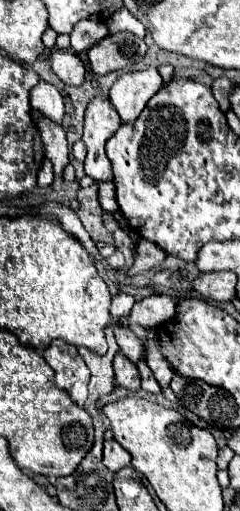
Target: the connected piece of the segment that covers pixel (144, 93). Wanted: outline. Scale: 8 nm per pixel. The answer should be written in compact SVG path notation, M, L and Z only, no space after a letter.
M143 69L121 75L111 87L111 103L121 121L133 123L147 101L161 89L161 75L157 69Z

